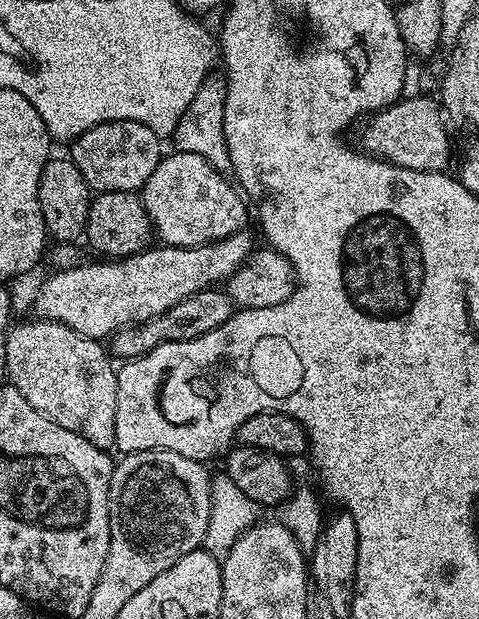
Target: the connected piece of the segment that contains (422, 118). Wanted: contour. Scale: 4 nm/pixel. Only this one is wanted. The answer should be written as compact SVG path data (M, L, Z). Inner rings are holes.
M410 96L401 98L390 107L375 113L363 125L364 133L360 136L361 142L364 143L363 151L377 158L383 157L388 163L397 164L400 168L419 172L445 171L449 167L448 159L451 156L453 159L454 144L453 141L452 144L448 141L449 129L442 119L441 109L435 99L432 101L424 96Z

